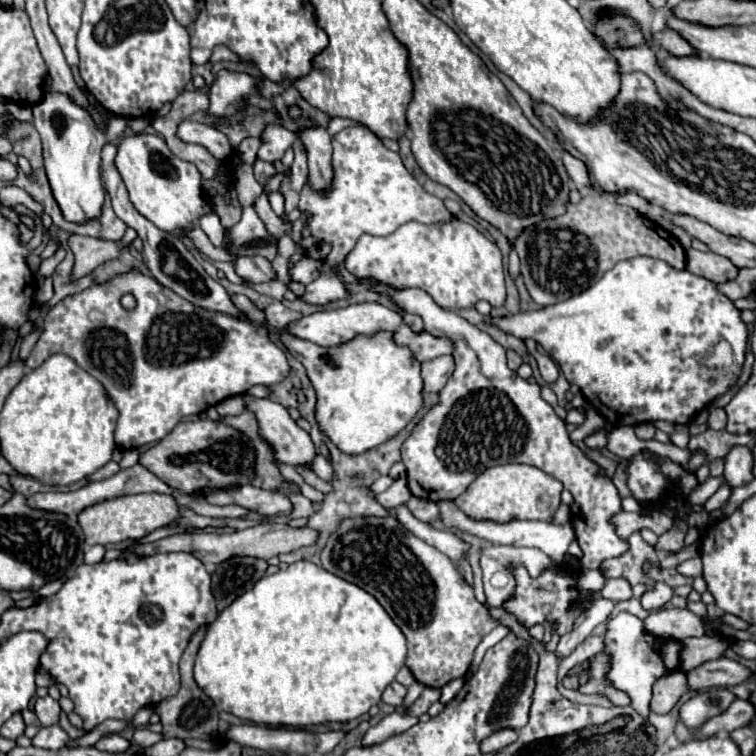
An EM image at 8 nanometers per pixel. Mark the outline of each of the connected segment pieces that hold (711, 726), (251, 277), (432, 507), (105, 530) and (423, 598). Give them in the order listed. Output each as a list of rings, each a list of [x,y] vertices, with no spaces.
[[[736,699],[724,713],[708,719],[700,729],[696,729],[694,737],[696,739],[708,739],[712,735],[720,733],[730,733],[738,727],[744,727],[754,721],[754,707],[750,701],[740,701]]]
[[[236,255],[234,257],[234,269],[236,273],[248,281],[248,283],[266,283],[276,277],[276,271],[270,261],[264,257],[246,257],[246,255]]]
[[[410,497],[406,501],[406,507],[420,521],[430,523],[430,521],[438,519],[438,505],[434,501],[426,501],[426,499],[420,499],[420,497]]]
[[[140,493],[140,495],[124,495],[116,499],[100,501],[92,507],[86,507],[78,515],[78,523],[86,535],[88,545],[108,545],[120,541],[138,541],[144,535],[152,533],[154,529],[170,525],[178,517],[178,503],[170,495],[162,493]]]
[[[350,517],[342,519],[338,529],[328,537],[322,551],[322,567],[358,587],[368,591],[378,599],[394,623],[402,629],[408,639],[406,667],[412,671],[418,683],[426,687],[444,687],[456,677],[464,677],[468,671],[474,651],[484,635],[488,635],[496,621],[490,619],[488,609],[474,599],[472,587],[464,581],[456,565],[438,549],[430,547],[422,539],[414,537],[398,519],[394,517]]]

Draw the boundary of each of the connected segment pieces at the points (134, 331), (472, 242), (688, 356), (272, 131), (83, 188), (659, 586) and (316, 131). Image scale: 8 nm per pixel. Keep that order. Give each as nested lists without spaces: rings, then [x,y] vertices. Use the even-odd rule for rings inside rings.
[[[132,267],[126,273],[114,275],[104,283],[94,283],[92,287],[58,301],[42,319],[44,329],[26,361],[26,367],[36,369],[54,353],[74,357],[82,369],[106,387],[120,411],[114,431],[116,445],[122,449],[136,449],[144,443],[160,441],[166,433],[170,433],[170,429],[174,429],[174,425],[180,423],[180,419],[188,415],[202,413],[226,397],[242,395],[254,385],[272,387],[290,373],[286,353],[268,337],[264,311],[260,311],[246,295],[230,295],[230,299],[236,309],[248,317],[248,321],[190,305],[176,293],[170,293],[170,289],[160,285],[154,277]],[[124,293],[132,293],[136,297],[136,309],[126,311],[120,305],[120,297]]]
[[[456,217],[448,223],[432,223],[424,225],[418,221],[410,221],[400,225],[392,235],[378,237],[378,235],[362,235],[354,249],[346,255],[344,267],[354,277],[374,277],[382,283],[394,287],[420,287],[432,295],[432,299],[444,309],[468,309],[474,307],[478,301],[488,301],[492,307],[502,307],[506,301],[506,287],[504,287],[504,267],[502,267],[502,253],[486,239],[478,229],[470,223],[462,223]]]
[[[632,257],[616,263],[616,267],[610,269],[598,283],[566,301],[538,311],[524,311],[488,321],[518,339],[532,339],[540,343],[544,351],[560,365],[568,383],[576,383],[586,395],[586,401],[612,427],[634,427],[654,421],[688,425],[704,407],[736,383],[748,343],[748,327],[740,317],[740,309],[736,309],[736,305],[718,291],[714,281],[686,269],[678,271],[666,261],[654,257]],[[720,339],[726,339],[732,345],[736,365],[730,369],[730,375],[716,373],[714,377],[704,377],[700,359]]]
[[[268,125],[262,135],[262,147],[258,151],[258,159],[268,161],[268,163],[280,161],[284,151],[292,147],[294,141],[296,141],[294,133],[290,133],[282,125]]]
[[[46,93],[40,103],[32,107],[34,127],[42,137],[42,157],[54,199],[66,221],[84,225],[102,215],[104,183],[100,177],[100,151],[106,141],[96,127],[92,115],[78,107],[68,95]]]
[[[656,583],[652,589],[648,589],[644,595],[642,595],[642,607],[646,611],[656,611],[656,609],[662,609],[670,599],[672,599],[674,591],[670,585],[666,583]]]
[[[308,127],[302,131],[302,145],[308,155],[308,185],[324,195],[332,185],[332,137],[324,127]]]

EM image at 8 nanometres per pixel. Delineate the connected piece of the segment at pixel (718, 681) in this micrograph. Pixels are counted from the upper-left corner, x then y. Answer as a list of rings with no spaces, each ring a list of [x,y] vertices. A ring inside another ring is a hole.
[[[718,657],[686,673],[688,689],[702,691],[708,687],[732,687],[750,679],[750,669],[728,657]]]

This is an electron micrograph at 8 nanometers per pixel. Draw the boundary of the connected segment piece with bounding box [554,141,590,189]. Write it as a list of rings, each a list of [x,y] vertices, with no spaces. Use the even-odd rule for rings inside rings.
[[[554,141],[554,145],[556,145],[556,149],[562,151],[562,155],[564,155],[564,165],[566,165],[566,169],[568,169],[570,179],[576,183],[576,187],[578,187],[578,189],[590,189],[590,185],[586,185],[586,177],[588,177],[586,165],[584,165],[580,159],[574,159],[570,153],[566,153],[556,141]]]

